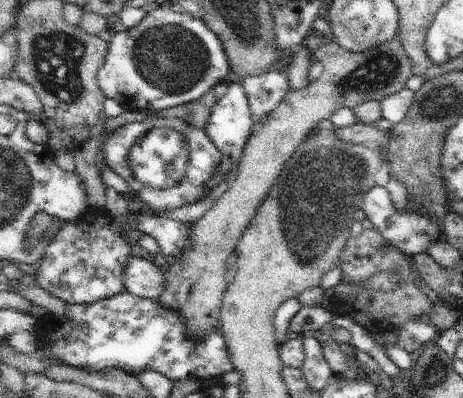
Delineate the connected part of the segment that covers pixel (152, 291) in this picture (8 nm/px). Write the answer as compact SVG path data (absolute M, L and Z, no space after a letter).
M131 258L125 268L125 291L138 298L157 300L165 290L164 271L143 258Z

